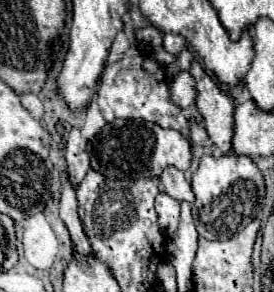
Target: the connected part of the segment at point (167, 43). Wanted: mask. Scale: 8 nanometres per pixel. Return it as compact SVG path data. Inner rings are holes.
M167 33L165 39L163 39L163 47L173 53L173 55L179 55L185 47L187 47L187 41L183 35L175 35L175 33Z

